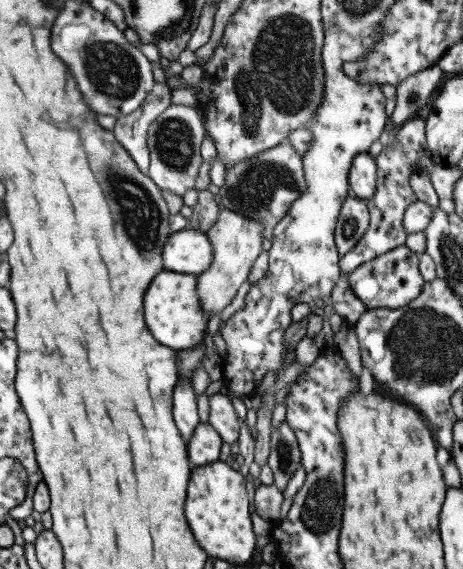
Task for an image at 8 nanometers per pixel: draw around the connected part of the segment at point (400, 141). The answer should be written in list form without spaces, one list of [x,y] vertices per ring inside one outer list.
[[[423,114],[404,122],[396,129],[396,135],[391,136],[393,148],[384,147],[375,158],[375,192],[364,200],[369,212],[369,225],[360,240],[346,254],[339,257],[340,272],[344,274],[352,272],[360,264],[367,263],[379,254],[384,254],[395,246],[404,245],[407,232],[402,224],[403,212],[409,204],[417,200],[409,188],[408,178],[413,172],[421,170],[415,164],[415,160],[420,156],[429,155],[422,124],[424,124]]]

